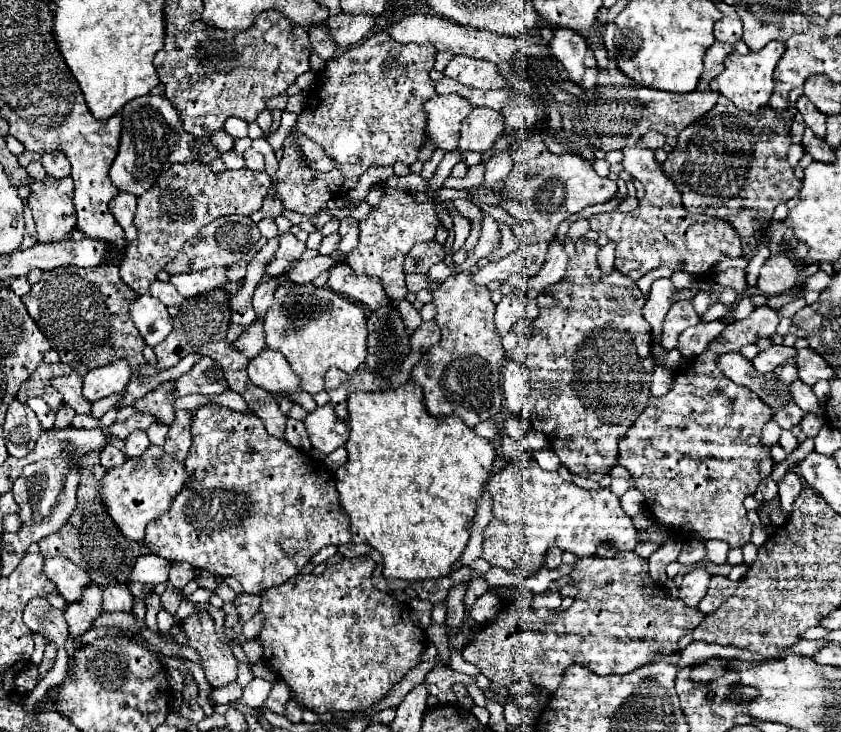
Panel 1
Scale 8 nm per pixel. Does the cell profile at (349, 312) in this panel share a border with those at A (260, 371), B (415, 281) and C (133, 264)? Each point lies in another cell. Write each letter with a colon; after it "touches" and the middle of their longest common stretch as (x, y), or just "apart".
A: touches (291, 369)
B: apart
C: apart

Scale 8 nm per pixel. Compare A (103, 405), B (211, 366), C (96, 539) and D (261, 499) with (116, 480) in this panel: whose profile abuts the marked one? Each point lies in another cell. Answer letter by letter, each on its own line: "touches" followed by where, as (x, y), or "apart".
A: apart
B: apart
C: touches (110, 516)
D: touches (171, 501)

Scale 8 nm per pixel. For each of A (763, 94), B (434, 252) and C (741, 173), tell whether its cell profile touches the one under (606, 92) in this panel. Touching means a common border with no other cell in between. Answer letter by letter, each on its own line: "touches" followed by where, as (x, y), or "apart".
A: touches (718, 74)
B: apart
C: touches (700, 116)

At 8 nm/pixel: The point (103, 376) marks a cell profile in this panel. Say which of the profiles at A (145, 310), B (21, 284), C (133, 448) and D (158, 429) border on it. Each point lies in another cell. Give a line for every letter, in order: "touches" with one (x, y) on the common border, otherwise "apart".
A: apart
B: apart
C: apart
D: apart

